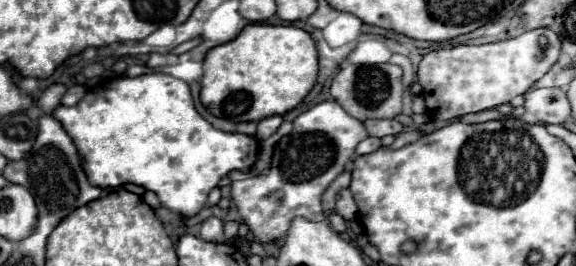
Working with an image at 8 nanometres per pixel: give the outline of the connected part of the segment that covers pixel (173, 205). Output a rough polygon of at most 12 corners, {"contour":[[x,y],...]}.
{"contour":[[167,73],[113,77],[53,117],[91,185],[197,215],[255,137]]}

